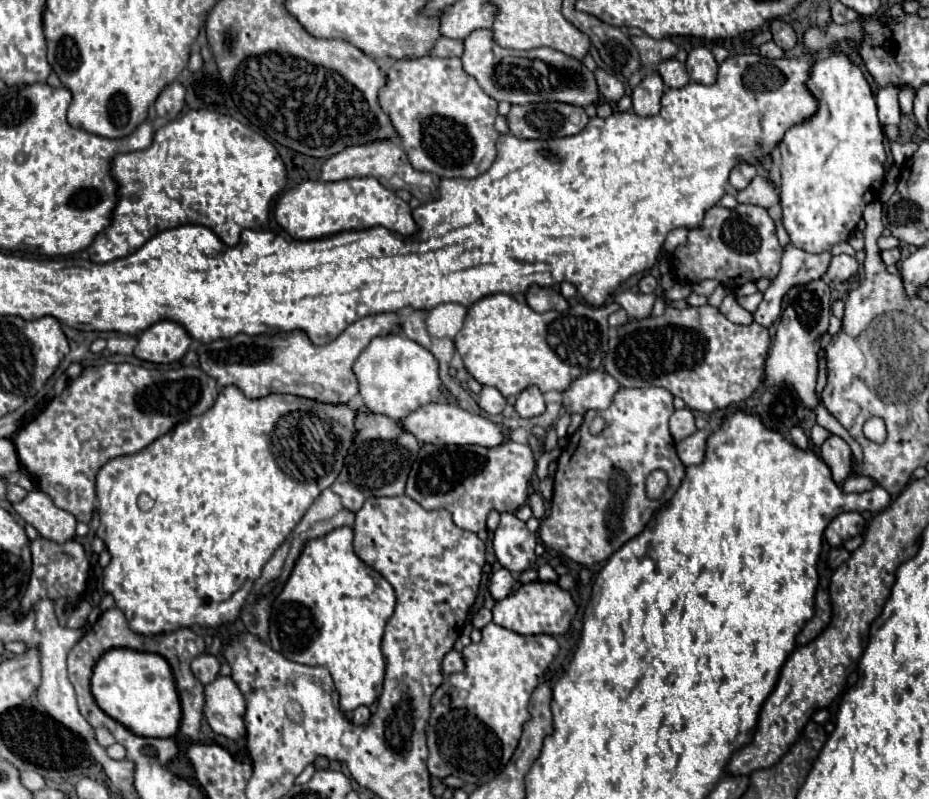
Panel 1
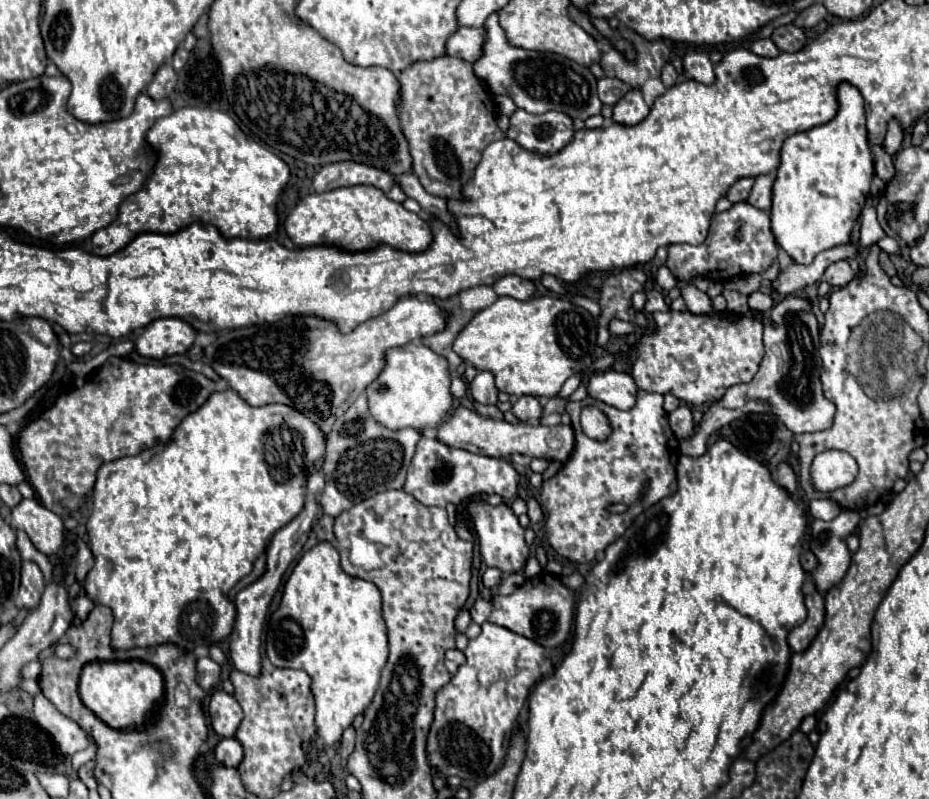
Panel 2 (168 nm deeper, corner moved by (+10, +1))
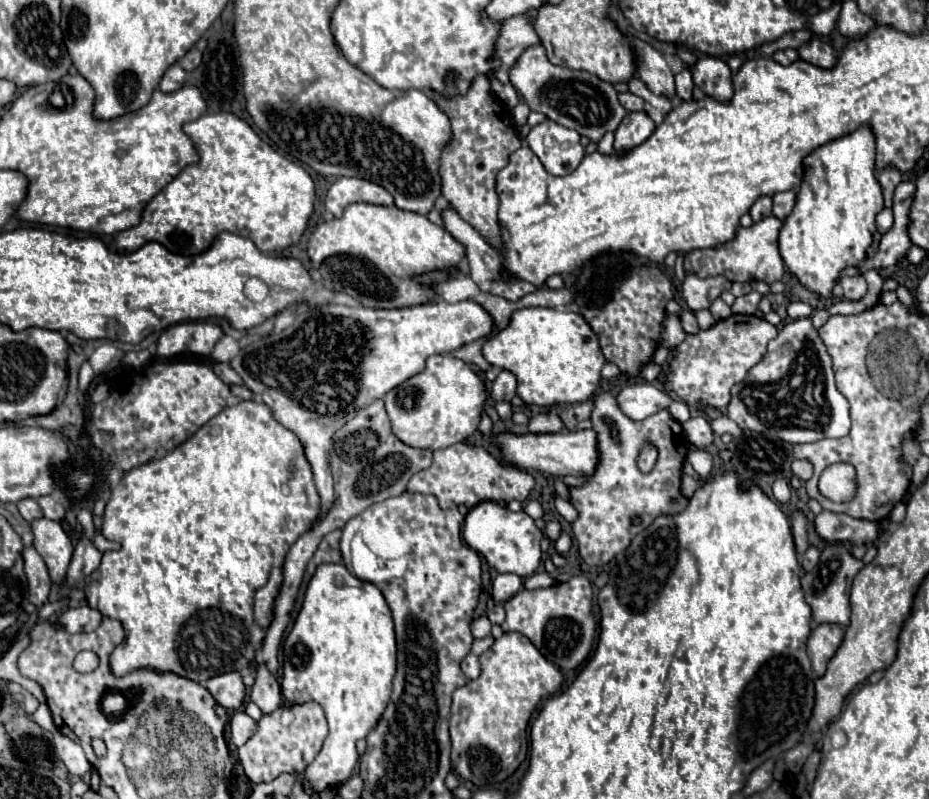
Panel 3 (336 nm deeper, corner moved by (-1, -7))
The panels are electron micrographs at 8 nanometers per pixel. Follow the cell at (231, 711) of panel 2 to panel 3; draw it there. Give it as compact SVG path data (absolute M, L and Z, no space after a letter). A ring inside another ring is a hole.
M238 709L230 719L230 731L232 731L232 737L230 737L232 743L240 747L256 733L256 721L250 715L246 715L242 709Z

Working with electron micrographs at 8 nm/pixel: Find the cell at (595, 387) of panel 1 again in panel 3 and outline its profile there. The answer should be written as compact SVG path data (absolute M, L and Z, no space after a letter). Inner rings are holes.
M632 381L624 385L616 395L618 407L632 421L642 421L658 409L666 409L672 403L672 397L646 381Z

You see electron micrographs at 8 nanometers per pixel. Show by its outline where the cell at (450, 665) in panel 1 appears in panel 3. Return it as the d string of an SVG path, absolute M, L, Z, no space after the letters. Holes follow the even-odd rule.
M466 655L464 661L462 661L462 671L468 679L476 679L480 675L480 663L478 663L478 657L476 655Z

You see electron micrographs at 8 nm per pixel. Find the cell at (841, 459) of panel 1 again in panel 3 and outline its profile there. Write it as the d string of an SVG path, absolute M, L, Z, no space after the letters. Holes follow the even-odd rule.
M810 317L786 323L778 337L768 343L768 353L746 381L732 389L728 403L728 419L740 429L768 431L788 443L812 443L824 437L840 439L850 433L850 403L836 389L832 359L824 341L814 329Z

